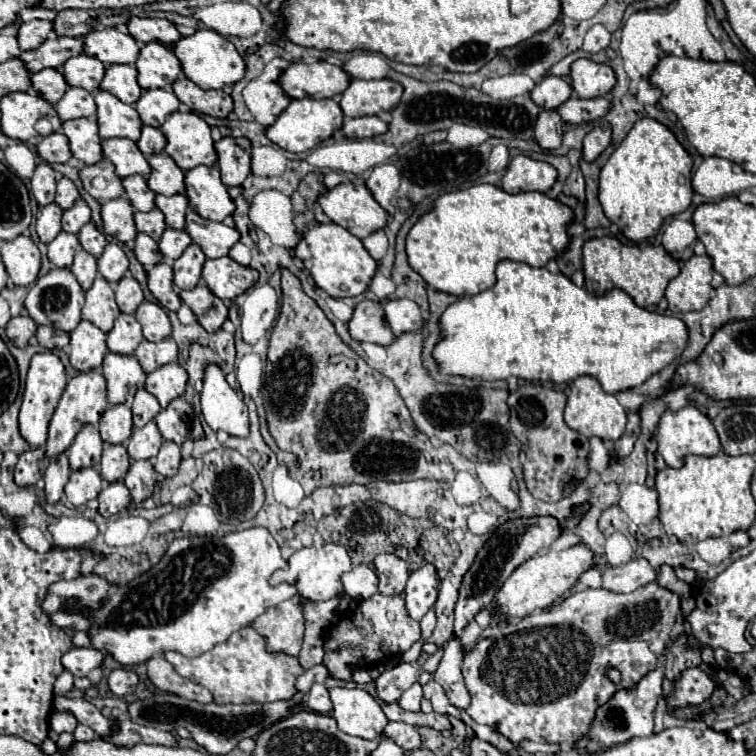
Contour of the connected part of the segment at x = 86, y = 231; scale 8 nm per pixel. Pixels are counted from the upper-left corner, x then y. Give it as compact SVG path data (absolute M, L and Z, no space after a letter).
M86 223L86 225L80 229L78 241L80 241L82 249L88 251L90 255L94 255L96 259L102 255L104 247L106 247L106 237L94 227L94 223Z

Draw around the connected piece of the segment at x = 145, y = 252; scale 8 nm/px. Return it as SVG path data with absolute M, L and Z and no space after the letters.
M138 233L136 239L134 239L134 255L136 259L144 265L144 267L152 267L156 265L158 261L162 261L162 253L158 249L158 243L154 239L150 239L148 235L142 235Z

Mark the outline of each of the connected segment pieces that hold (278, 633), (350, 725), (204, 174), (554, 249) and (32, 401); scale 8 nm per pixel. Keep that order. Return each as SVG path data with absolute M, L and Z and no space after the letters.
M294 595L266 609L250 627L266 639L266 649L270 653L284 653L296 657L304 637L304 617L302 617L302 597Z
M330 687L328 693L334 705L332 715L340 731L362 739L374 739L384 731L388 719L378 701L368 691Z
M198 165L186 171L184 185L190 209L194 209L202 219L222 221L232 215L234 203L226 191L226 185L220 181L216 167Z
M474 185L456 193L440 195L432 209L424 213L410 229L406 237L406 255L410 267L422 275L426 285L450 293L456 297L476 295L490 289L496 283L494 267L502 259L526 263L530 267L544 267L550 259L558 259L568 243L568 225L572 221L572 209L544 193L518 193L510 195L496 185Z
M38 353L30 361L26 385L24 385L24 397L22 397L22 407L20 407L20 417L18 417L18 427L20 435L24 441L34 449L34 447L44 447L48 439L48 423L52 419L52 413L62 397L62 391L66 387L66 371L62 361L54 353Z

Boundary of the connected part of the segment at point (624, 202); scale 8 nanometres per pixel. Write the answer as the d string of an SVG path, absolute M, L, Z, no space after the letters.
M644 117L628 131L618 149L600 171L598 199L604 215L618 225L630 241L654 237L664 219L686 211L692 203L692 157L676 141L674 133L656 119Z

